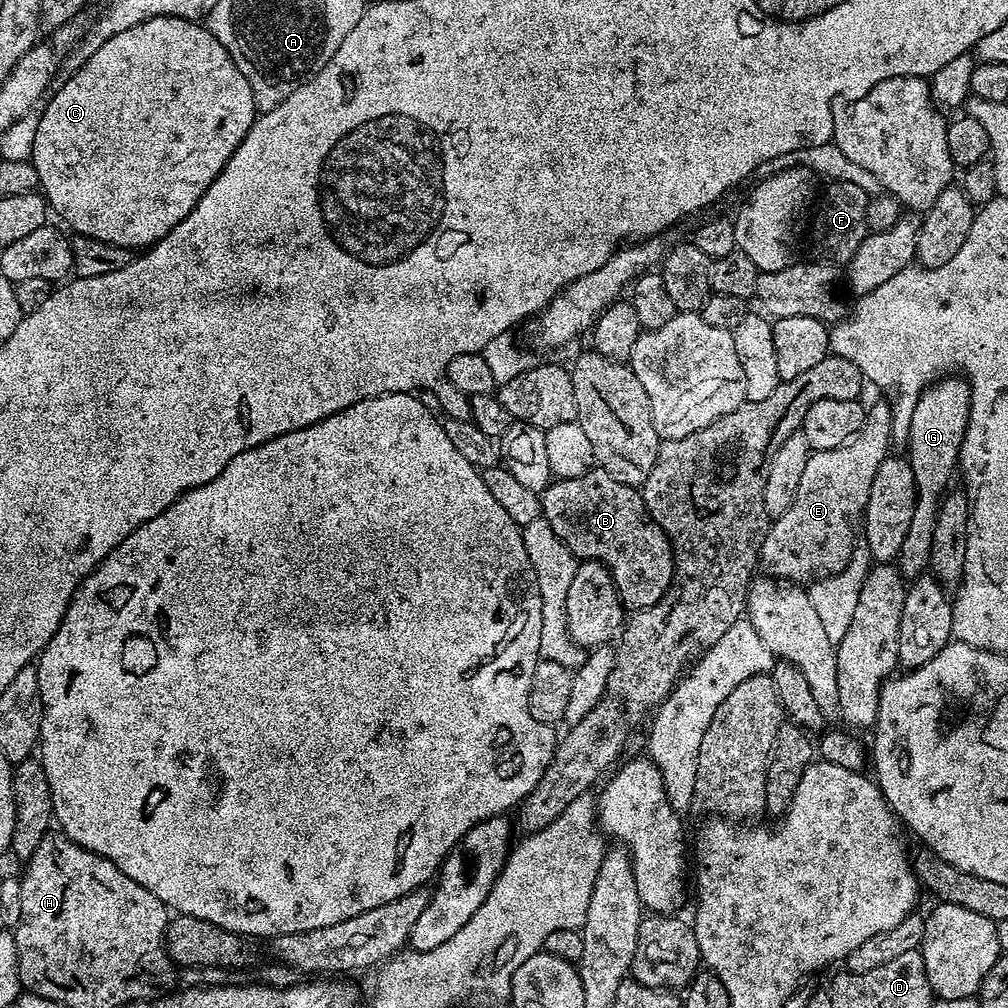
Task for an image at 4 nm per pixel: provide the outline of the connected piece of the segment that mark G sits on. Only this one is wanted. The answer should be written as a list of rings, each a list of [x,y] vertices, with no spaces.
[[[948,374],[937,379],[917,396],[906,437],[906,459],[918,486],[933,484],[936,488],[949,487],[947,484],[952,480],[952,472],[954,476],[960,463],[960,447],[966,434],[971,401],[972,387],[960,374]]]

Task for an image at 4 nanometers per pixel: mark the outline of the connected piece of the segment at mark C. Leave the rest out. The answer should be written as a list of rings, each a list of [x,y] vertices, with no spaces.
[[[177,16],[150,18],[138,26],[130,26],[130,30],[122,30],[122,34],[114,34],[114,38],[98,46],[98,50],[90,54],[88,61],[71,74],[73,76],[60,89],[57,87],[47,97],[48,105],[44,109],[41,107],[38,112],[31,162],[35,170],[38,170],[39,191],[48,201],[49,209],[55,215],[57,212],[73,228],[71,230],[73,233],[98,238],[114,246],[147,250],[153,244],[157,244],[163,236],[170,234],[170,230],[174,230],[174,226],[178,226],[178,222],[182,222],[182,218],[186,218],[186,214],[194,210],[198,198],[206,194],[210,182],[214,182],[214,178],[222,174],[226,162],[230,162],[242,138],[246,138],[250,126],[258,115],[254,94],[250,90],[250,82],[246,82],[242,70],[234,66],[234,58],[230,58],[226,46],[222,46],[222,42],[214,38],[214,34],[207,26],[195,20],[183,20]]]

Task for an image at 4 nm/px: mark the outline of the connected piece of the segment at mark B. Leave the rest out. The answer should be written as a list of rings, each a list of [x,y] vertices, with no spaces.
[[[599,466],[581,477],[553,479],[542,493],[542,519],[581,561],[599,560],[608,568],[625,609],[654,606],[672,581],[674,558],[663,530],[652,521],[644,497],[631,484],[623,484]]]

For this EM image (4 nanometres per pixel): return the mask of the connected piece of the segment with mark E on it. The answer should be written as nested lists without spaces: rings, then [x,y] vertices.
[[[876,404],[867,409],[864,425],[854,434],[848,443],[834,446],[834,450],[812,452],[806,462],[806,470],[802,474],[802,483],[798,486],[798,494],[794,494],[794,502],[786,514],[775,517],[771,521],[766,538],[760,547],[759,567],[767,575],[791,580],[793,582],[812,582],[817,578],[834,576],[848,567],[852,559],[852,519],[859,517],[864,511],[870,486],[878,474],[878,466],[888,455],[888,448],[894,441],[894,412],[891,407]]]

